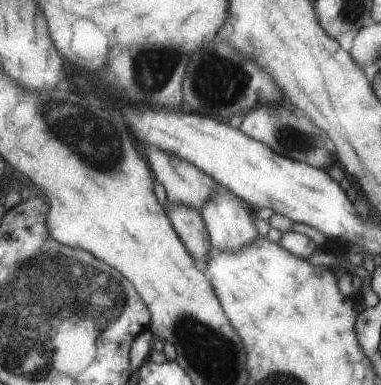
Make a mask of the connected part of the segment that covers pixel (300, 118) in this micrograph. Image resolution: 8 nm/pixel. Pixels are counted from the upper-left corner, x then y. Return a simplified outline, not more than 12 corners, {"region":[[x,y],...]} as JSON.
{"region":[[262,105],[239,129],[313,167],[337,166],[329,136],[289,105]]}

